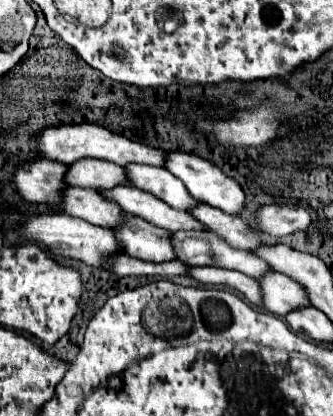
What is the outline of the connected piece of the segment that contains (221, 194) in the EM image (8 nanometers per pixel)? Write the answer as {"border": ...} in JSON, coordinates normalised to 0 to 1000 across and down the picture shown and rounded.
{"border":[[[502,365],[495,370],[495,404],[562,447],[562,457],[574,462],[574,471],[586,481],[604,481],[604,486],[622,486],[646,500],[664,500],[682,514],[712,514],[736,486],[736,462],[724,457],[724,447],[700,428],[676,423],[646,394],[634,394],[628,385],[616,385],[604,375],[556,370],[556,365]]]}

